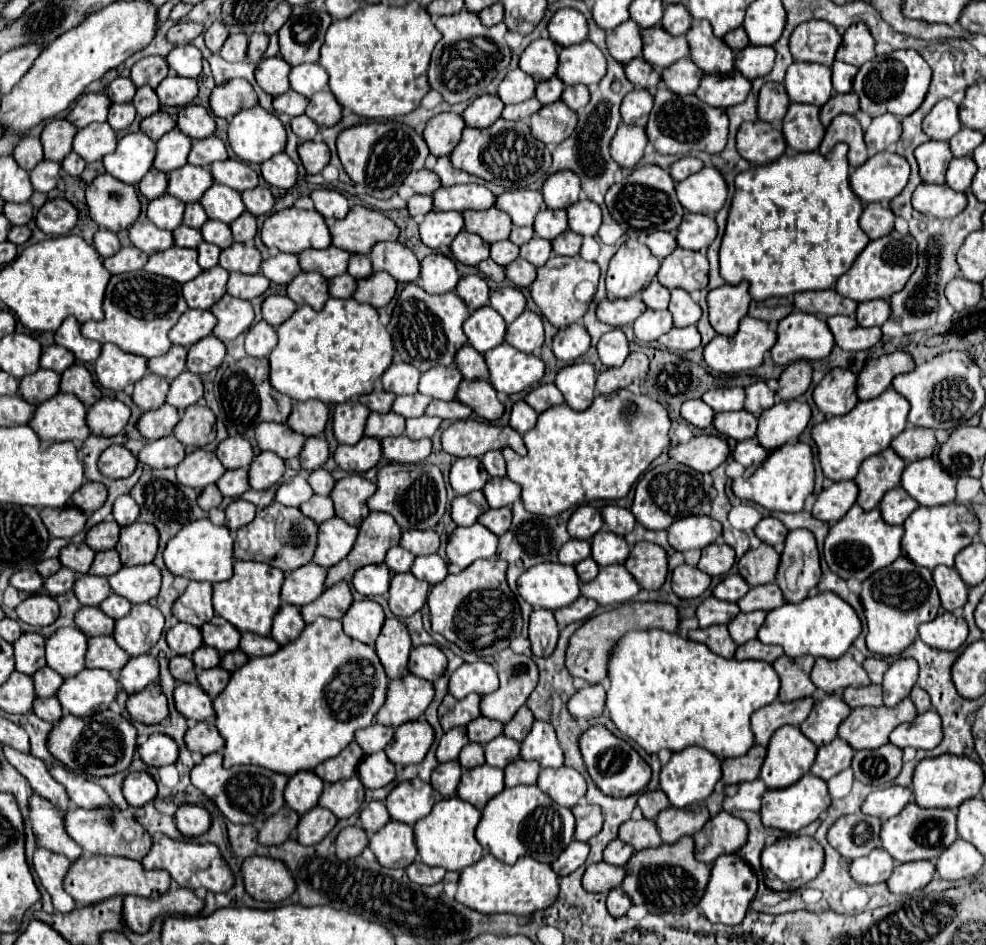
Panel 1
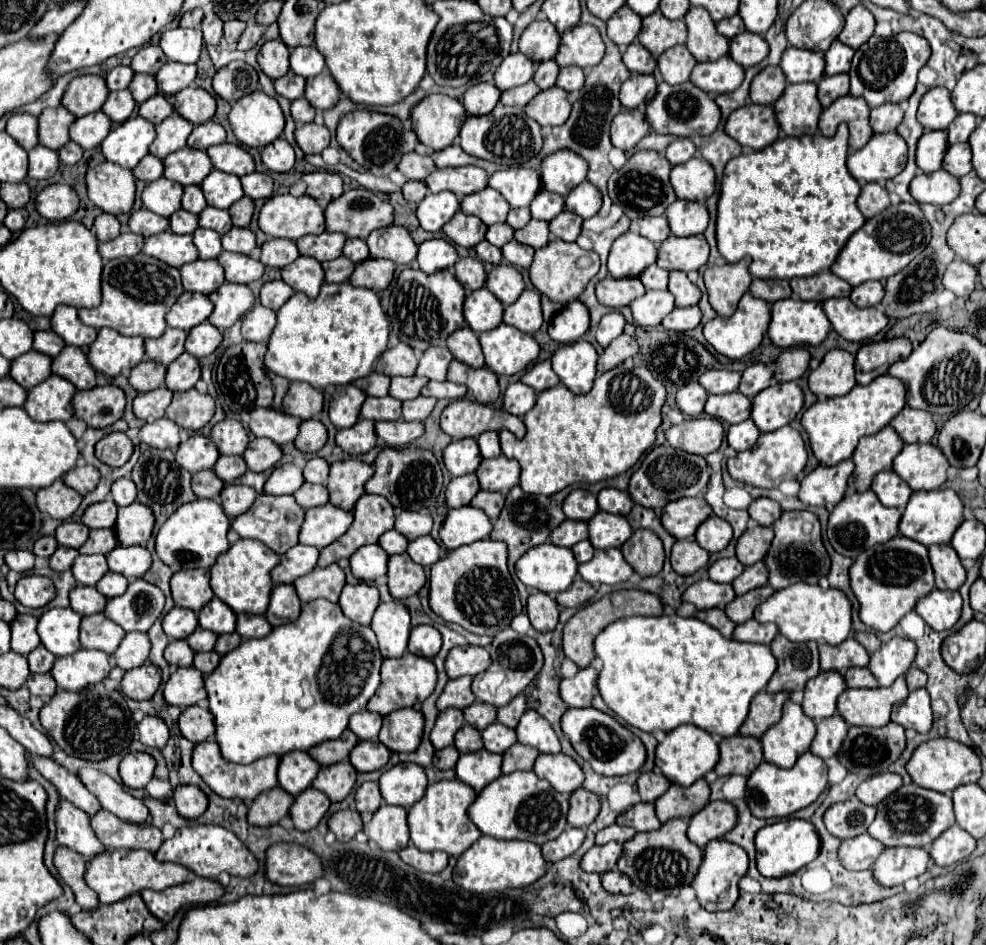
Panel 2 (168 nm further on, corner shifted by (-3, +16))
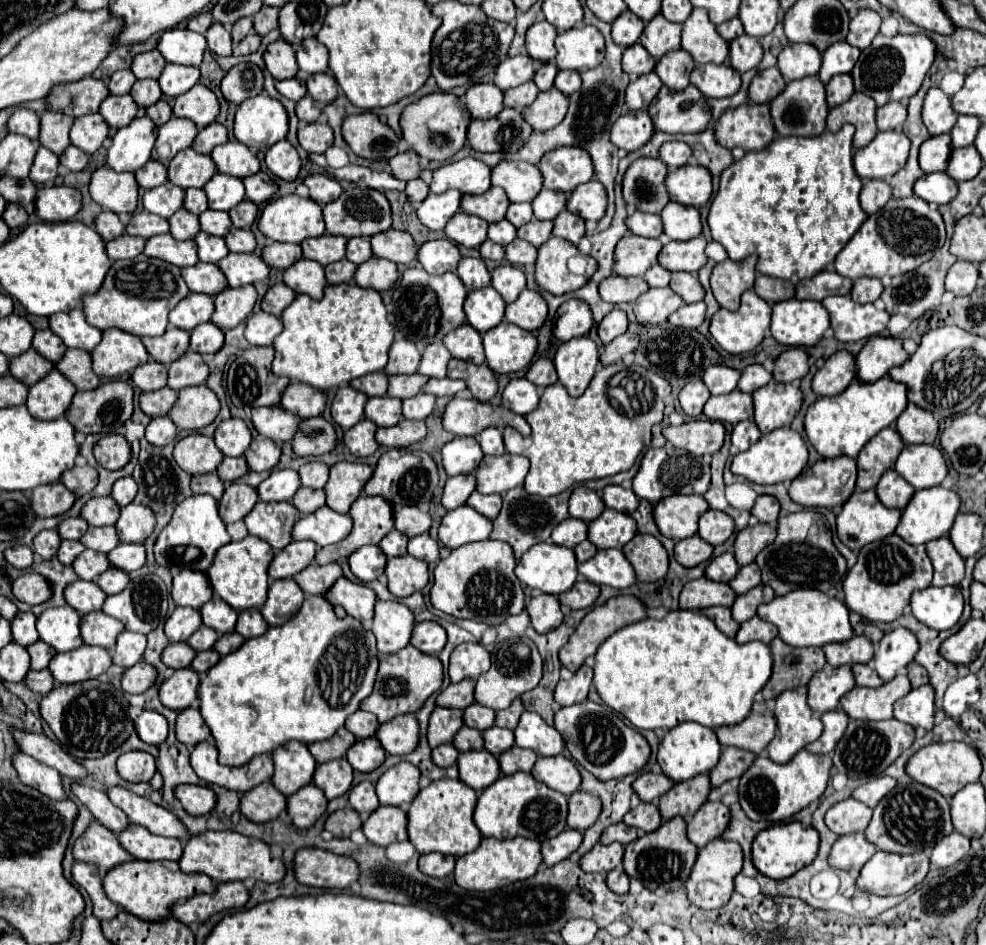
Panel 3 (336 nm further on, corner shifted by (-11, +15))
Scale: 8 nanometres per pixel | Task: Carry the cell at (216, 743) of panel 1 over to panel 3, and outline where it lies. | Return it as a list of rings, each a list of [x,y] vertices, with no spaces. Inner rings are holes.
[[[189,707],[189,709],[183,709],[179,715],[177,715],[177,723],[175,723],[175,737],[187,745],[189,749],[195,747],[197,743],[205,741],[211,737],[199,709],[195,707]]]

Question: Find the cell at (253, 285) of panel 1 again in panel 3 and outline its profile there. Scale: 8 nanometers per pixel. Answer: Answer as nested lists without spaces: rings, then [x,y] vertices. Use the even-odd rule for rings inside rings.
[[[229,253],[225,259],[221,259],[219,269],[227,277],[229,287],[241,287],[249,283],[263,281],[269,275],[267,263],[257,257],[255,253]]]

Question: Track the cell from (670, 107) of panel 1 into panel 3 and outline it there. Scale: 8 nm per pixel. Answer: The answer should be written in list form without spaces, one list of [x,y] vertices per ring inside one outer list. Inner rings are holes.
[[[693,85],[683,91],[661,87],[649,105],[649,115],[655,129],[663,133],[701,133],[711,119],[705,97]]]

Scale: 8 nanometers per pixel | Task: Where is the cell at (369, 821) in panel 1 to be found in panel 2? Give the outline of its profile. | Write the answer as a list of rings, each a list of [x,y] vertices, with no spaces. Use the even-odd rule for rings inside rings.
[[[365,782],[365,784],[361,784],[357,788],[357,792],[355,792],[355,806],[359,810],[363,823],[371,820],[373,812],[379,810],[381,804],[383,804],[383,798],[381,798],[377,782]]]

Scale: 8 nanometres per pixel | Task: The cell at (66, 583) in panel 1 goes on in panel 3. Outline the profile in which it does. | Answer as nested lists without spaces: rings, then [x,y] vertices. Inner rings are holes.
[[[61,541],[61,547],[59,547],[59,561],[65,563],[65,565],[71,565],[75,561],[75,557],[83,551],[83,543],[81,541]]]

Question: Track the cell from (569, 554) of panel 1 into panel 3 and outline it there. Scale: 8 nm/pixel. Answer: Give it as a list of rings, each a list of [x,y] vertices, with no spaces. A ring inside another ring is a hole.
[[[569,517],[565,521],[561,521],[553,533],[551,533],[551,539],[553,543],[557,545],[563,545],[563,547],[575,547],[579,545],[581,541],[587,539],[587,523],[581,521],[581,519],[575,519],[575,517]]]

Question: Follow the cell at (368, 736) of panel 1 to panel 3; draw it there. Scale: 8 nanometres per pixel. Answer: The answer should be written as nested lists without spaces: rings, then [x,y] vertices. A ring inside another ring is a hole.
[[[355,711],[351,717],[347,717],[345,727],[357,737],[357,739],[365,739],[365,737],[373,737],[375,729],[379,727],[379,721],[373,713],[367,711]]]

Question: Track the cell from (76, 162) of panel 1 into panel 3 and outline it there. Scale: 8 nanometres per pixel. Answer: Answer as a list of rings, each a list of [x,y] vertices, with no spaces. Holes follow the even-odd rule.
[[[69,145],[69,147],[61,153],[59,161],[61,161],[61,165],[67,167],[69,171],[83,171],[85,165],[87,165],[87,161],[89,161],[89,157],[87,157],[87,153],[83,153],[81,149]]]

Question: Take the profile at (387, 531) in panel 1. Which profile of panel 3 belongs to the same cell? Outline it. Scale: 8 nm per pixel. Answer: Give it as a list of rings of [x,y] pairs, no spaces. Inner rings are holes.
[[[365,493],[355,499],[349,509],[353,519],[353,531],[339,543],[319,547],[315,561],[327,565],[339,557],[349,557],[363,545],[377,545],[393,529],[393,509],[383,497],[369,497]]]

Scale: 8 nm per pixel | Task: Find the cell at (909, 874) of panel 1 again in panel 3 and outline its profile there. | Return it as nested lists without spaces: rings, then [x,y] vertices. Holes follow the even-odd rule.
[[[877,851],[867,865],[863,865],[855,883],[859,889],[879,897],[905,895],[925,879],[927,871],[929,857],[925,853],[899,855]]]

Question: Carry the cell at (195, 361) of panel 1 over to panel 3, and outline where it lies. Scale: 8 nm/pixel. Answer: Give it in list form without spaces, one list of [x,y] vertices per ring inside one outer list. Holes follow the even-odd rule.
[[[211,321],[201,323],[191,331],[191,351],[195,353],[217,353],[223,347],[223,331]]]

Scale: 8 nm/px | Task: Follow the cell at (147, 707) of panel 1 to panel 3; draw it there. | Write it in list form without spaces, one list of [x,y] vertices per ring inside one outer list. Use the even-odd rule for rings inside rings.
[[[139,661],[137,665],[125,669],[121,677],[121,687],[127,693],[145,693],[157,677],[157,671],[153,665],[147,665],[145,661]]]

